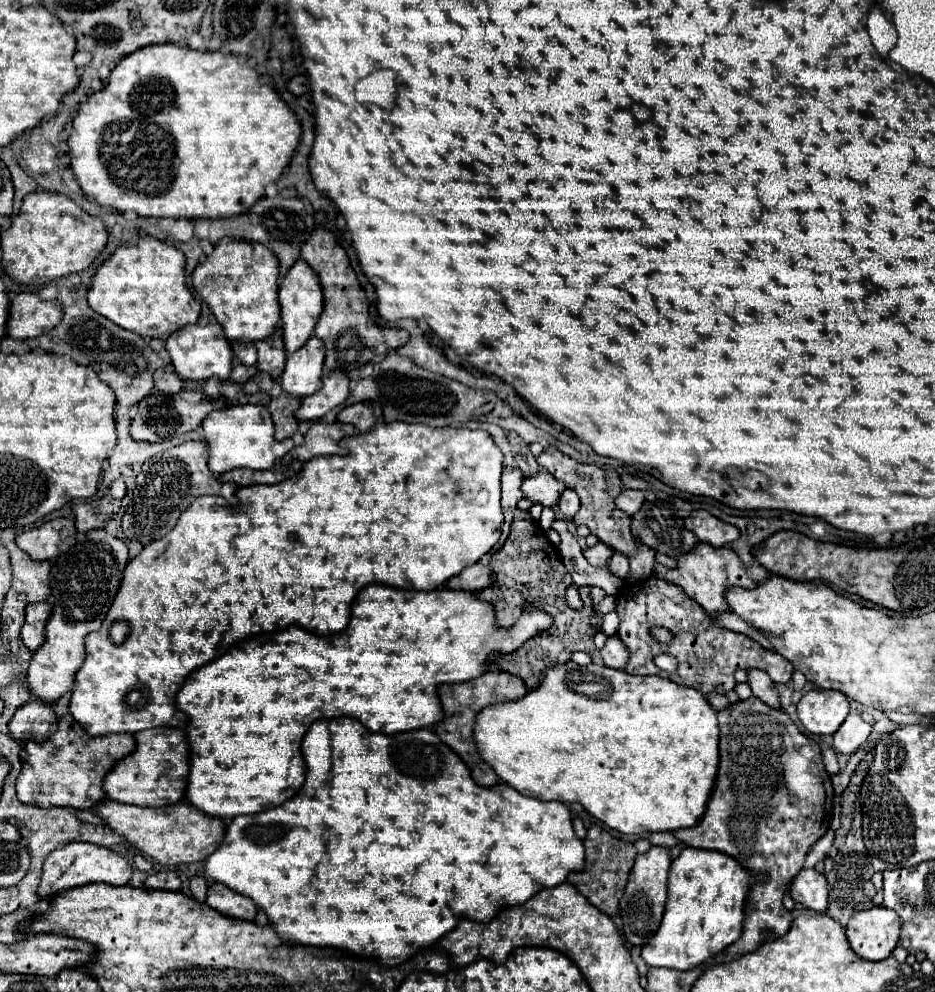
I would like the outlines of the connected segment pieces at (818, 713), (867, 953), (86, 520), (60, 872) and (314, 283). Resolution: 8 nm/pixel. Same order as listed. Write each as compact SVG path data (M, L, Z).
M811 690L799 700L797 714L811 734L833 736L849 714L849 702L841 692Z
M889 908L859 910L847 924L851 948L865 960L885 960L899 942L901 922Z
M117 480L111 488L111 492L107 492L99 502L81 502L75 504L75 522L77 522L77 530L87 534L89 530L97 530L97 528L105 528L107 522L119 512L121 506L121 498L125 496L127 488L123 480Z
M69 842L57 850L53 850L45 864L43 864L43 876L39 884L39 898L53 898L61 894L63 890L75 888L75 886L85 886L93 882L105 882L105 884L129 884L133 874L131 864L127 862L125 856L113 852L111 848L103 848L97 844L83 844L83 842Z
M297 260L287 272L287 276L283 278L279 288L279 304L281 304L281 318L283 318L283 340L285 340L287 354L291 354L299 350L313 336L313 328L319 320L319 314L323 312L321 282L315 270L311 270L311 266L305 260Z

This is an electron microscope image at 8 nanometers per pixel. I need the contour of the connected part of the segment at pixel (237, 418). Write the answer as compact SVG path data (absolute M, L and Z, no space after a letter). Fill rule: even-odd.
M231 406L223 410L213 410L203 420L205 440L209 444L209 470L213 474L223 474L233 468L251 468L251 470L267 470L273 466L273 462L281 456L285 456L295 444L293 440L275 440L273 420L265 406Z

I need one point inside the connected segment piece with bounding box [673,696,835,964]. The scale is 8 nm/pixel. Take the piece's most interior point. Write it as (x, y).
(773, 800)

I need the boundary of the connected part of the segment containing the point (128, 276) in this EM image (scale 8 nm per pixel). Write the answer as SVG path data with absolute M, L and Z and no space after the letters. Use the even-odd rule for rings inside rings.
M139 236L119 246L95 272L89 306L125 330L149 338L169 338L175 330L195 324L201 304L185 282L185 254L155 236Z

